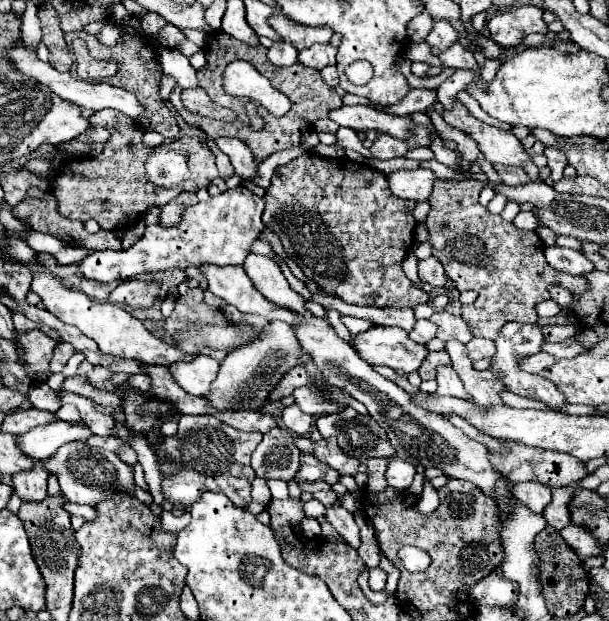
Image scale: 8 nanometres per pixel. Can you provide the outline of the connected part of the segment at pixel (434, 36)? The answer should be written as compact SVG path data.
M440 20L438 24L434 24L434 28L432 28L432 32L428 34L428 38L426 38L426 42L428 42L428 46L432 48L432 54L434 56L440 56L446 48L450 48L450 44L454 44L458 40L458 32L450 26L450 24L446 24L446 20Z

